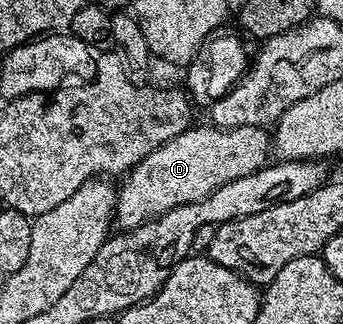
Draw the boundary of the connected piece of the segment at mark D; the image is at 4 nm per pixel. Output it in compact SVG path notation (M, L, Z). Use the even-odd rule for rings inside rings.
M213 124L205 125L195 125L180 136L168 140L160 148L153 150L147 158L137 162L134 169L125 175L126 184L116 194L116 222L117 225L122 225L119 227L123 231L134 230L140 224L177 206L202 202L224 184L240 180L267 165L269 158L266 157L272 154L272 138L269 133L266 135L267 131L263 127L237 126L231 130L223 130Z

